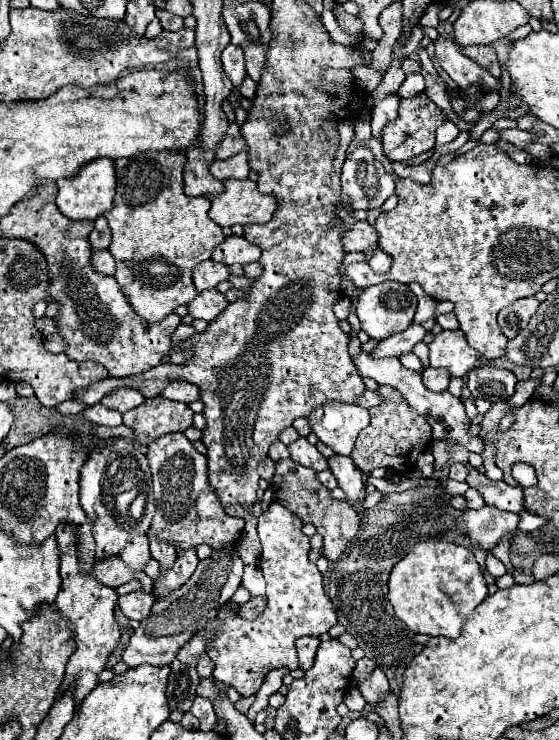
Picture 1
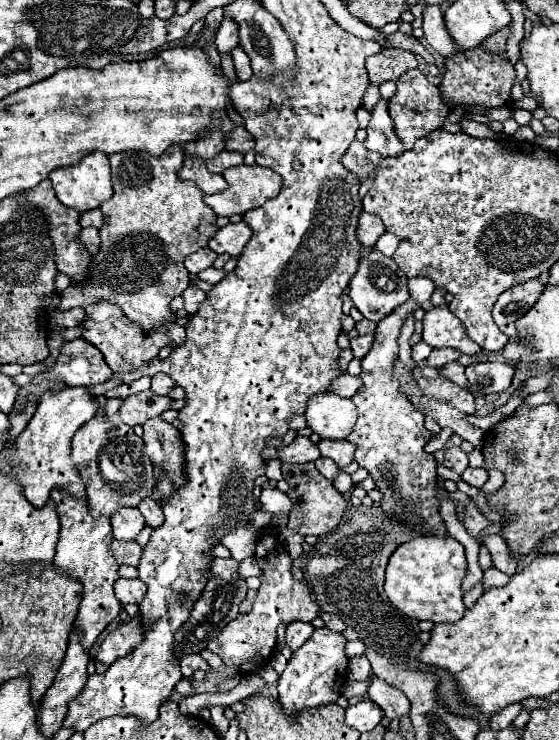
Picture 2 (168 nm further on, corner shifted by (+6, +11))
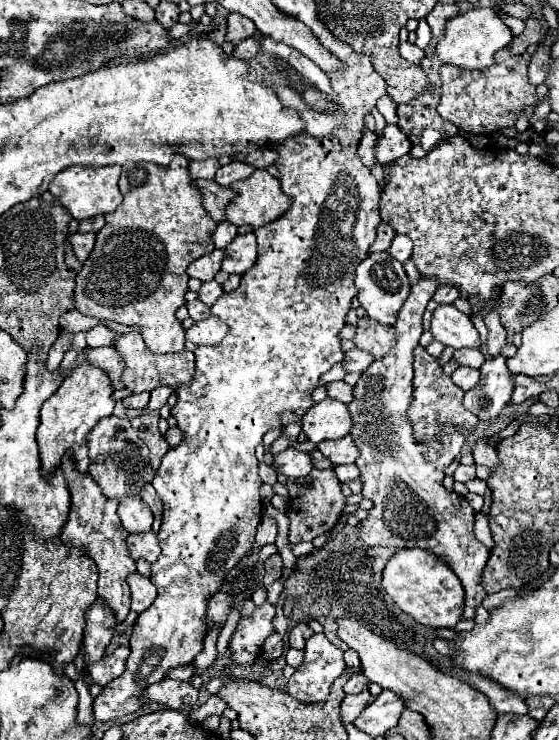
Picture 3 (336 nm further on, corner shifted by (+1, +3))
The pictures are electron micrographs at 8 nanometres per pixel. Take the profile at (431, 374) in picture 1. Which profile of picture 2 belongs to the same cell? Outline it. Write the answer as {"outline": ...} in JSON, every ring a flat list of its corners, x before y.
{"outline":[[436,348,428,358,426,358,426,362,428,362,428,366,434,366,434,368,438,368,438,366,444,366,444,364,448,364,448,362,452,362,452,360,458,360,462,354,458,352,458,350,454,350,454,348]]}

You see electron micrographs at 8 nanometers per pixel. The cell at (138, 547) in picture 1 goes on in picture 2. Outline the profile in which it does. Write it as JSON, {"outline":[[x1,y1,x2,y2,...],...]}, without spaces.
{"outline":[[118,508,112,514,112,532,116,540,134,540,144,526,146,522,138,508]]}

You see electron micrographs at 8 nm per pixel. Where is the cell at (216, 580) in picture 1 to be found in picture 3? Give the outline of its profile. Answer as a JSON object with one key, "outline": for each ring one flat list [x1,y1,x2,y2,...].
{"outline":[[119,646,111,656,103,656,99,662,89,664,87,674,93,678,95,684,105,686,125,672,125,660,129,658,129,654,131,654,129,646]]}

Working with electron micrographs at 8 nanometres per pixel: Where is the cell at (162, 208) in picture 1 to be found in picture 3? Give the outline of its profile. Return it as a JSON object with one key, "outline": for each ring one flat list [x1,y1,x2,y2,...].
{"outline":[[173,156,169,166,157,166,151,162,123,164,123,172,119,178,123,202,115,212,105,214,107,224,97,232,95,248,91,256,83,262,83,268,75,278,75,308,81,314,99,320,113,320,127,326,139,326,147,348,159,354,181,352,185,348,185,330,175,318,177,308,185,304,189,280,185,270,193,260,215,250,211,234,215,232,217,222,205,212,201,204,201,194,191,186,191,176,187,168,189,158,185,156]]}

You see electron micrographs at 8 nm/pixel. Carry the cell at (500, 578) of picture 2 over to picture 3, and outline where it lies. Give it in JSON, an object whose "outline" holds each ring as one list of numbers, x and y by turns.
{"outline":[[507,588,507,590,501,590,497,594,487,594,485,600,483,600,483,606,491,612,493,608,497,608,497,604,503,604,503,600,513,598,513,596,517,596,517,590,515,588]]}

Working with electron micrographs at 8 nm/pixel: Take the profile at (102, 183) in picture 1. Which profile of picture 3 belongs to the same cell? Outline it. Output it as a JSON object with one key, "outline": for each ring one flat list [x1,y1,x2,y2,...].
{"outline":[[71,166,61,170,49,184,49,192,67,208,67,212,75,220,87,220,97,214,113,212,123,196,117,188,117,180,121,174,121,166,105,166,105,168,85,168,85,166]]}

